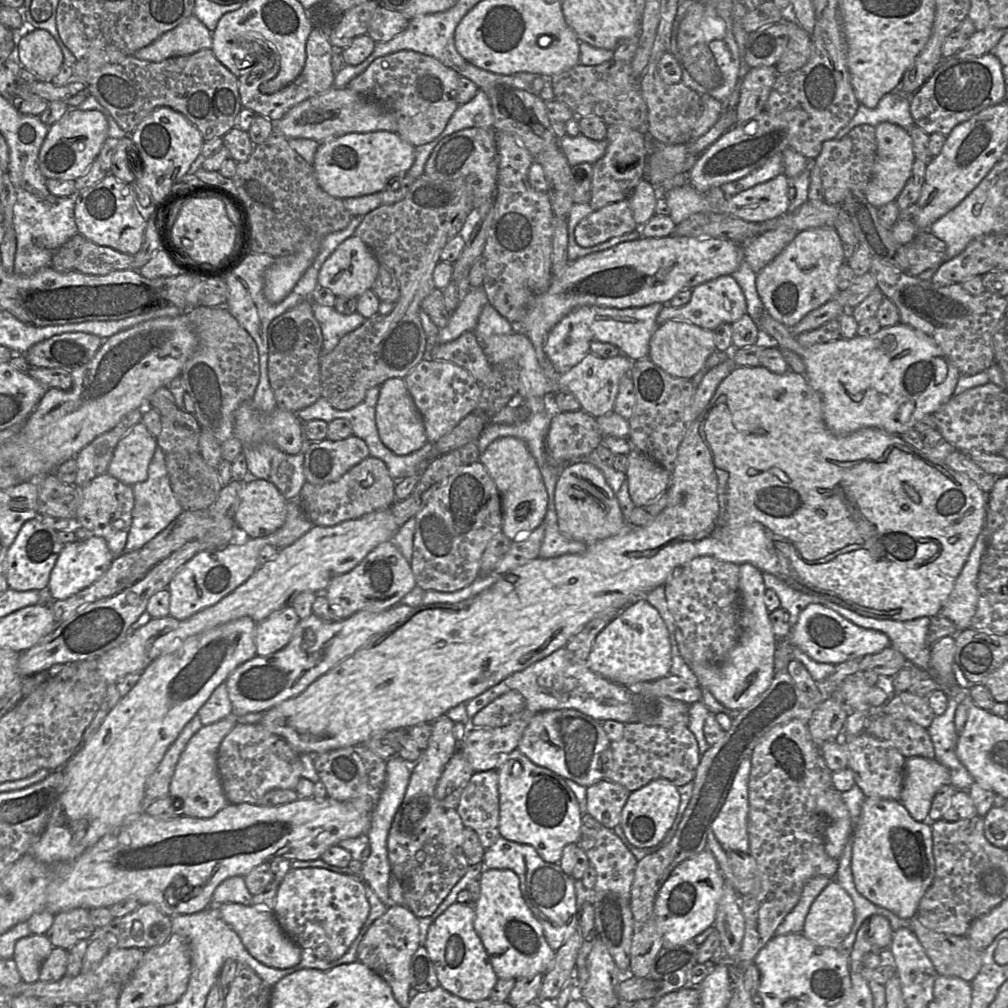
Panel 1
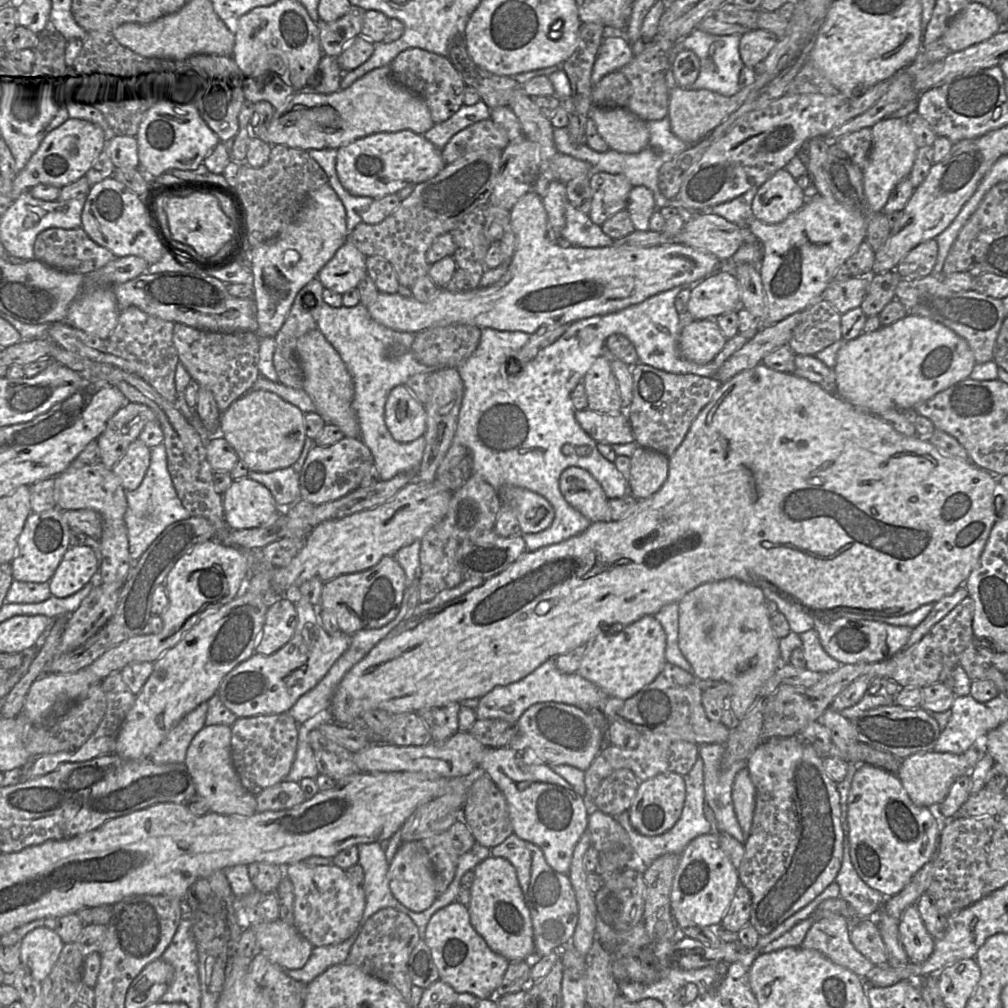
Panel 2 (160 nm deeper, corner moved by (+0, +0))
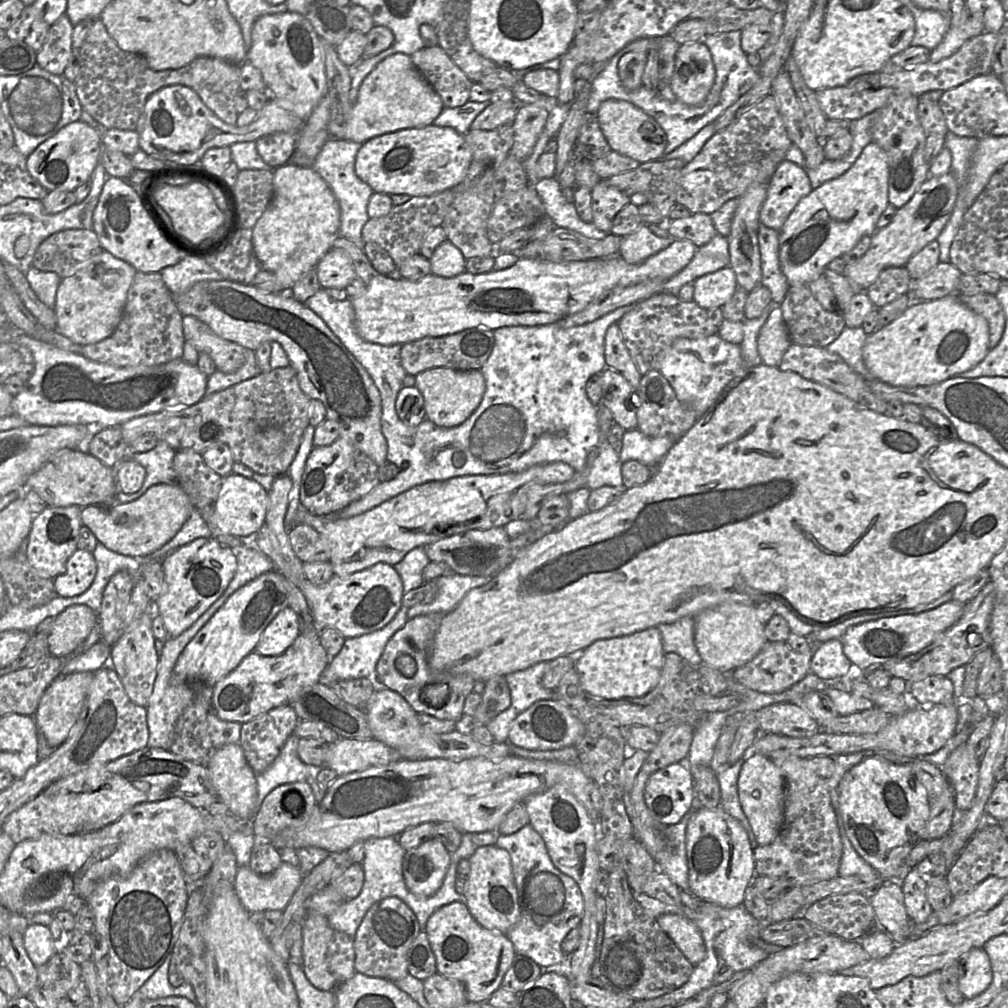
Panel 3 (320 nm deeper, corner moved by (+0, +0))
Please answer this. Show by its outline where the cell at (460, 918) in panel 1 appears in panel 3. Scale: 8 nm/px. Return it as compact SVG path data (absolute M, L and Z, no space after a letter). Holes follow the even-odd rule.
M455 901L437 909L429 917L425 932L435 956L436 972L460 983L465 990L467 1002L487 1002L501 987L502 979L516 955L513 943L506 934L482 927L470 914L464 901Z

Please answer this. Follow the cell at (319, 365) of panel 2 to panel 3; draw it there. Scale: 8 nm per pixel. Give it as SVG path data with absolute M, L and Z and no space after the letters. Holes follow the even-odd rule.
M228 280L201 281L188 291L175 297L182 316L194 316L207 324L219 337L246 349L256 351L264 342L278 342L286 352L290 366L296 373L301 390L311 399L319 400L325 407L326 419L339 424L340 437L347 439L357 449L369 456L377 466L387 461L387 441L381 430L382 403L378 388L362 364L349 352L326 323L310 308L291 295L270 293L253 285Z

